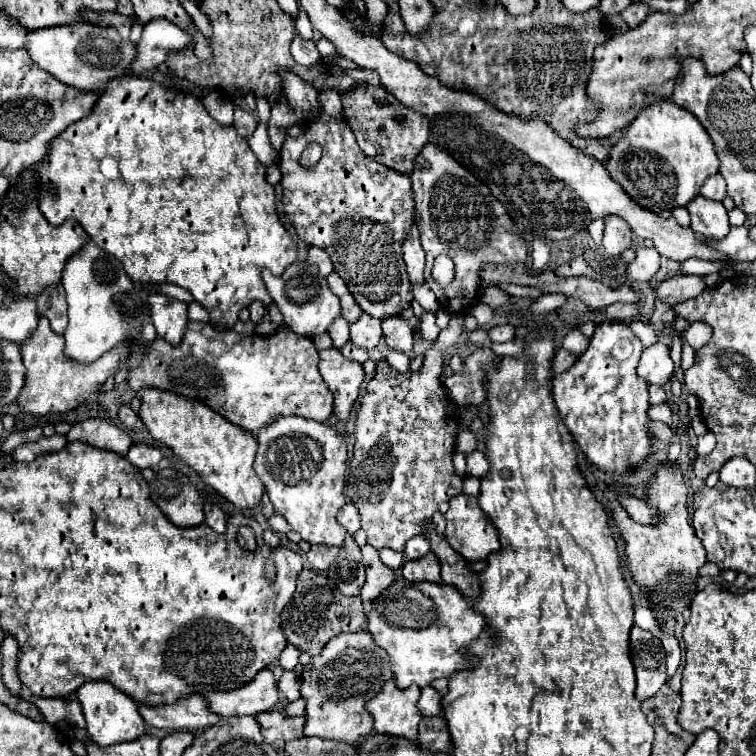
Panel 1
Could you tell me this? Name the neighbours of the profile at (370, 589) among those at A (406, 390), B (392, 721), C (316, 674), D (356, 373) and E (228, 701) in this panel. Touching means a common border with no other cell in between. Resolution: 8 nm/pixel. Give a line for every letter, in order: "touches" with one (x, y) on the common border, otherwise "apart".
A: touches (373, 546)
B: apart
C: apart
D: apart
E: apart

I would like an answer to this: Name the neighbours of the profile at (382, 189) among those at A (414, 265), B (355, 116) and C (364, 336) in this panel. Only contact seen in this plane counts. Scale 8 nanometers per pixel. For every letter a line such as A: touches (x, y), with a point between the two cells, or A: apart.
A: touches (403, 256)
B: touches (365, 152)
C: touches (372, 315)

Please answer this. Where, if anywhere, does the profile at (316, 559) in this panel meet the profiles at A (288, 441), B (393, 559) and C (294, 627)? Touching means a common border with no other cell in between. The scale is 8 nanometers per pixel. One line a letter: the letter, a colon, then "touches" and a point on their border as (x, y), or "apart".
A: touches (326, 544)
B: apart
C: touches (316, 569)

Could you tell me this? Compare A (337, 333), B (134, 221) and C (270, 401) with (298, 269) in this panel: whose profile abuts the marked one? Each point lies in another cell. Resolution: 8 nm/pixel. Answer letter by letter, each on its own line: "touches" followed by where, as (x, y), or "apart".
A: touches (331, 322)
B: touches (274, 274)
C: touches (297, 333)

